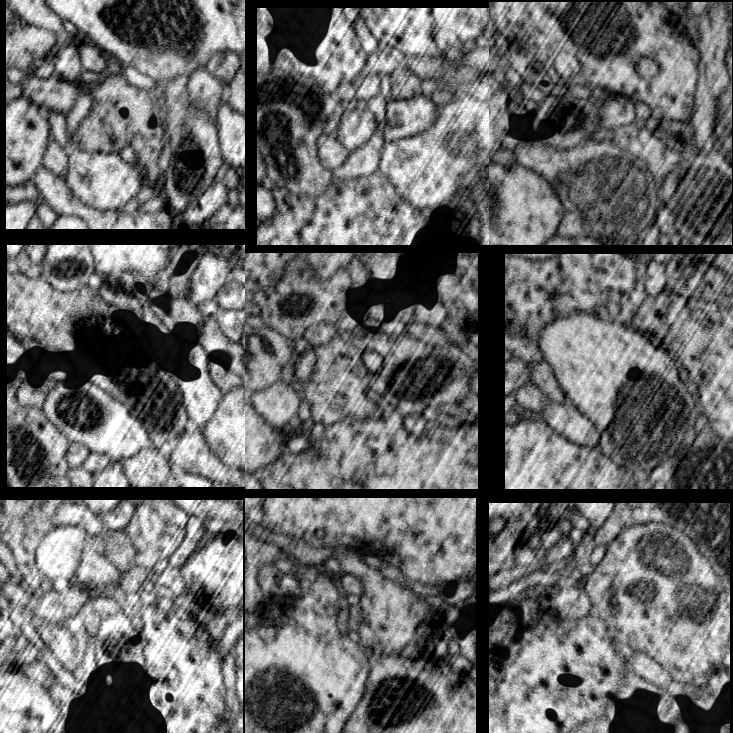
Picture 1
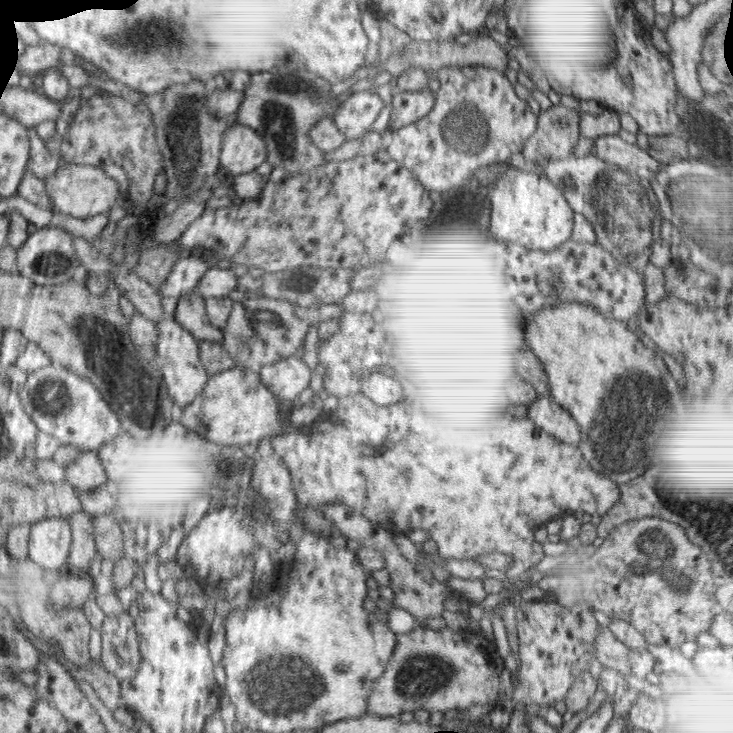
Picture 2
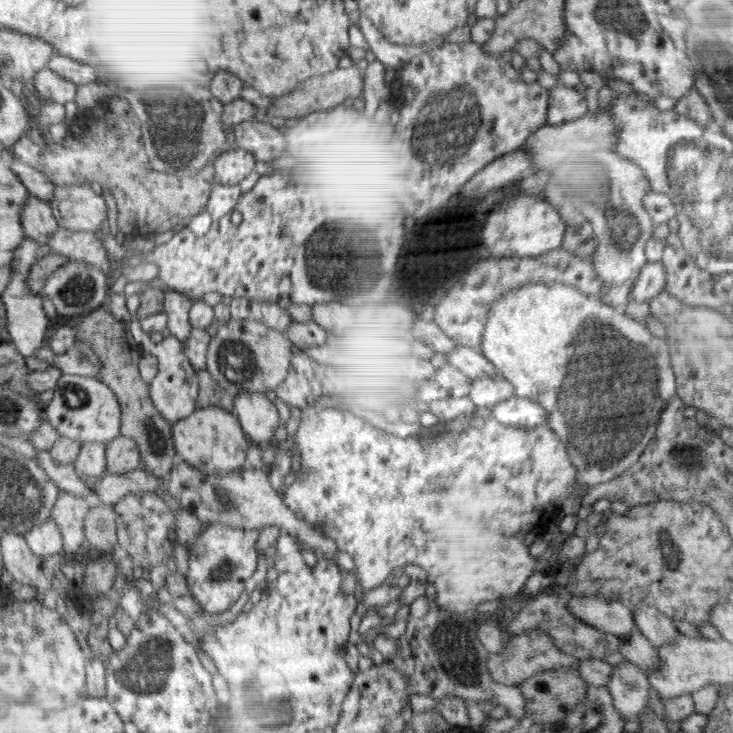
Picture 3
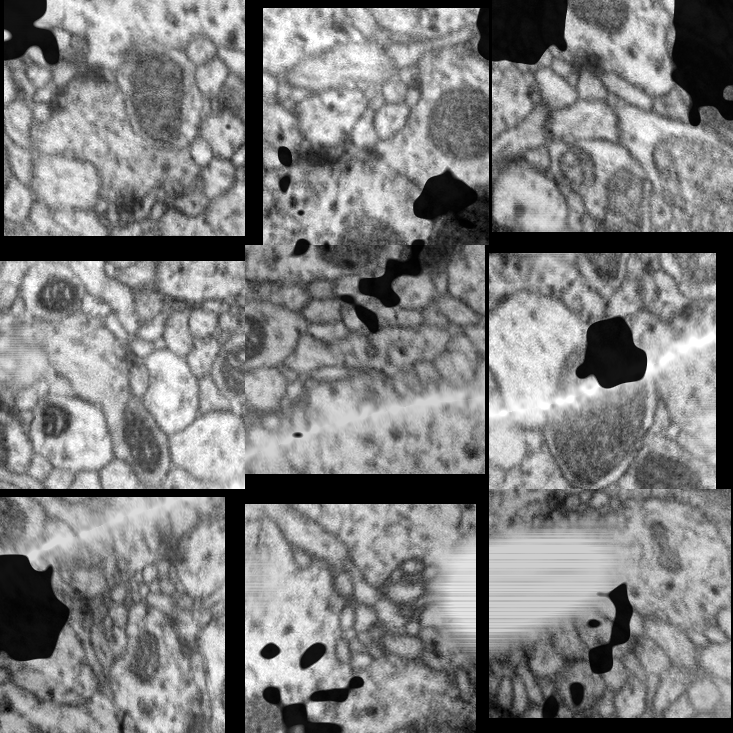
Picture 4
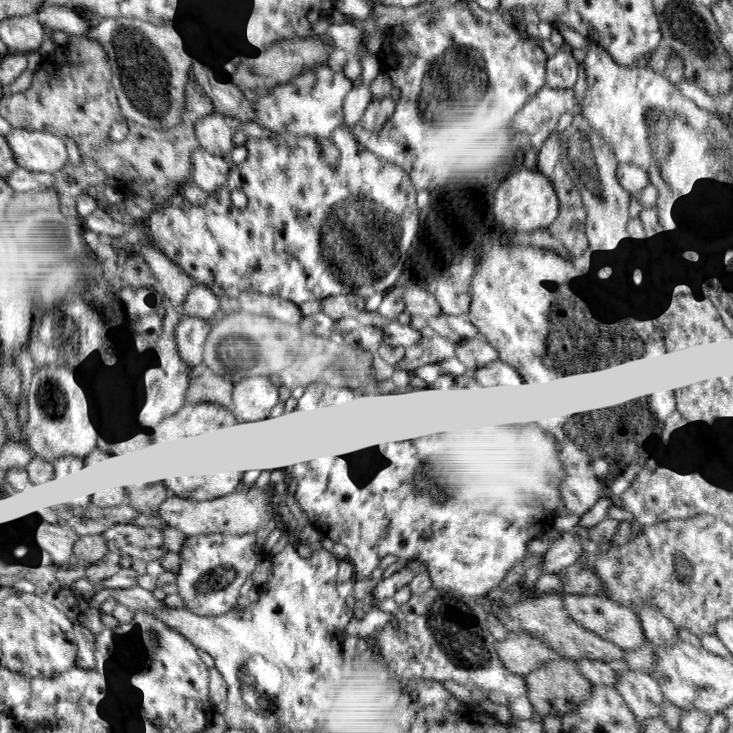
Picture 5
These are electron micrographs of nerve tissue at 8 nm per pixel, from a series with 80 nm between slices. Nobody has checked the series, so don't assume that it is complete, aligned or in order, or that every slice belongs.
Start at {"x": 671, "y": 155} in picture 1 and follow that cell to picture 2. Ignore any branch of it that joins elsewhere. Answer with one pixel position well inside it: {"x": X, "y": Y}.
{"x": 616, "y": 150}

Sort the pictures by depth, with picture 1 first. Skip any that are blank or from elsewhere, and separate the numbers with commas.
1, 2, 4, 3, 5

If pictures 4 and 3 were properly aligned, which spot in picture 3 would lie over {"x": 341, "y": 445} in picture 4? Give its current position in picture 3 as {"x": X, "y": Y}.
{"x": 331, "y": 487}

